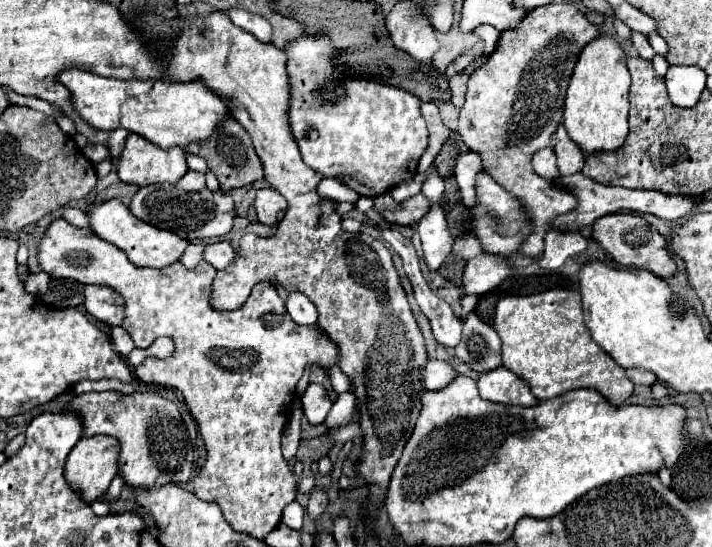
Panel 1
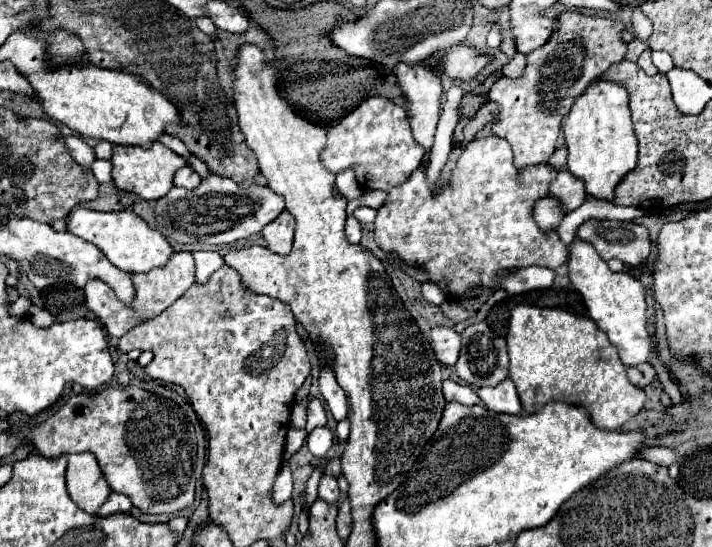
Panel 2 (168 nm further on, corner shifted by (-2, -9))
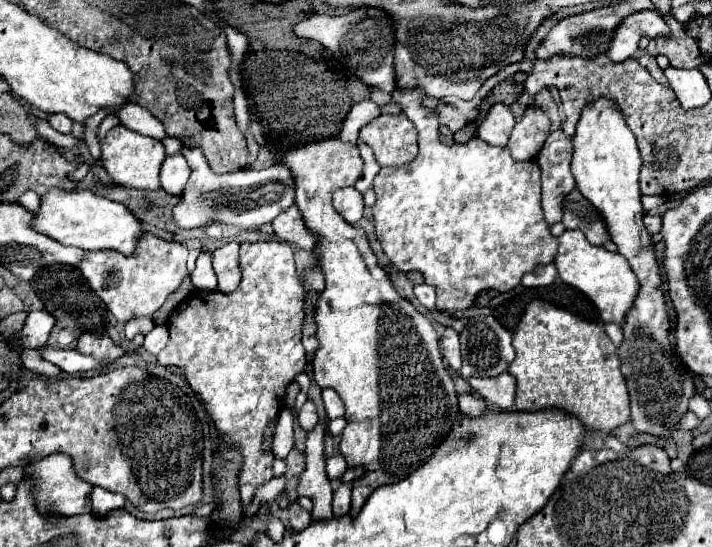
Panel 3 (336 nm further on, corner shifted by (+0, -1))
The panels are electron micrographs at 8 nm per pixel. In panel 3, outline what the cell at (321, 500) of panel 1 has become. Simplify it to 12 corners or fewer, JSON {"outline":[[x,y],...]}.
{"outline":[[341,454],[327,458],[327,476],[341,478],[347,470]]}

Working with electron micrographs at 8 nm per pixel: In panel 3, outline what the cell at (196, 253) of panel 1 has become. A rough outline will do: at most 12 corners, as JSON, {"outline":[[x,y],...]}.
{"outline":[[143,234],[137,254],[79,270],[119,324],[151,318],[189,274],[187,246]]}

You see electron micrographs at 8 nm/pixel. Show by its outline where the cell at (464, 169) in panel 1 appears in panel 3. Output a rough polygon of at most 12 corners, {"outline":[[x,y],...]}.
{"outline":[[397,88],[419,154],[374,180],[389,260],[437,310],[511,290],[557,256],[539,166],[445,146]]}

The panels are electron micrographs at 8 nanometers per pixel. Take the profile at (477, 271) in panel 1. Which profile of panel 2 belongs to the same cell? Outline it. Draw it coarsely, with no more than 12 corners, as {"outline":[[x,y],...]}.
{"outline":[[529,266],[507,272],[501,286],[509,294],[551,288],[555,270]]}

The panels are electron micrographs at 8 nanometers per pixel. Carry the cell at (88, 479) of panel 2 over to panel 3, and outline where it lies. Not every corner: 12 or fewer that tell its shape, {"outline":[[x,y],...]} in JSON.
{"outline":[[53,454],[25,468],[35,476],[41,514],[91,512],[93,486],[71,456]]}

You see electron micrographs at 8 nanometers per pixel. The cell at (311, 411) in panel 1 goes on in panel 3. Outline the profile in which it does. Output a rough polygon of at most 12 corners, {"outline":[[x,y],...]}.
{"outline":[[313,400],[303,404],[297,422],[305,430],[313,430],[319,418]]}

